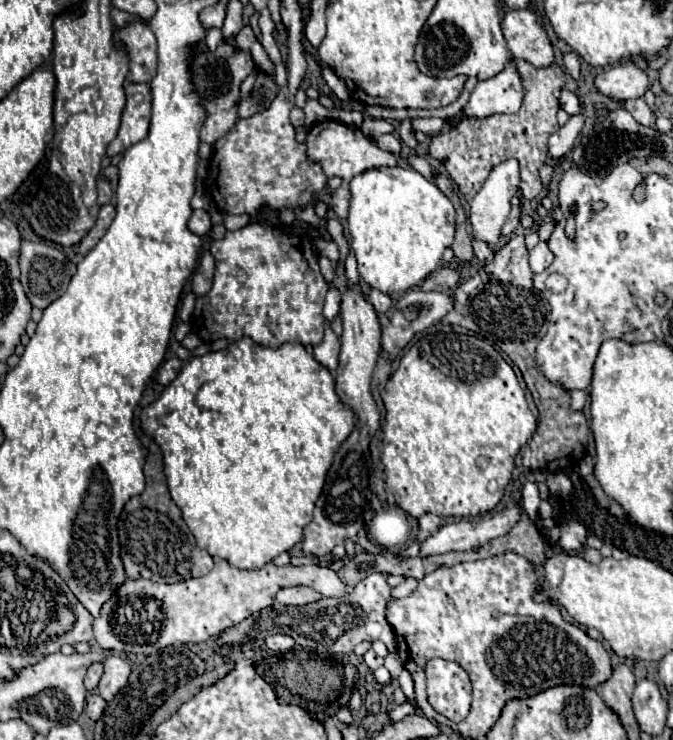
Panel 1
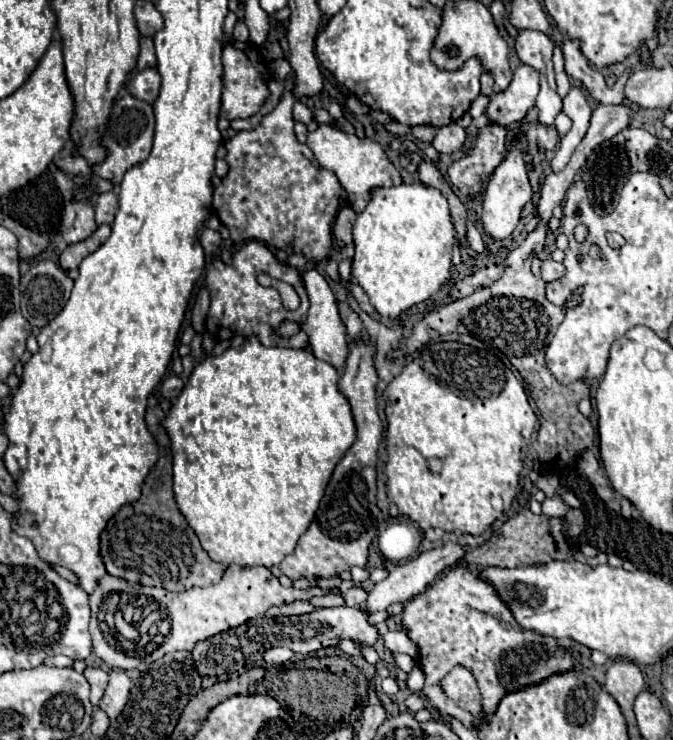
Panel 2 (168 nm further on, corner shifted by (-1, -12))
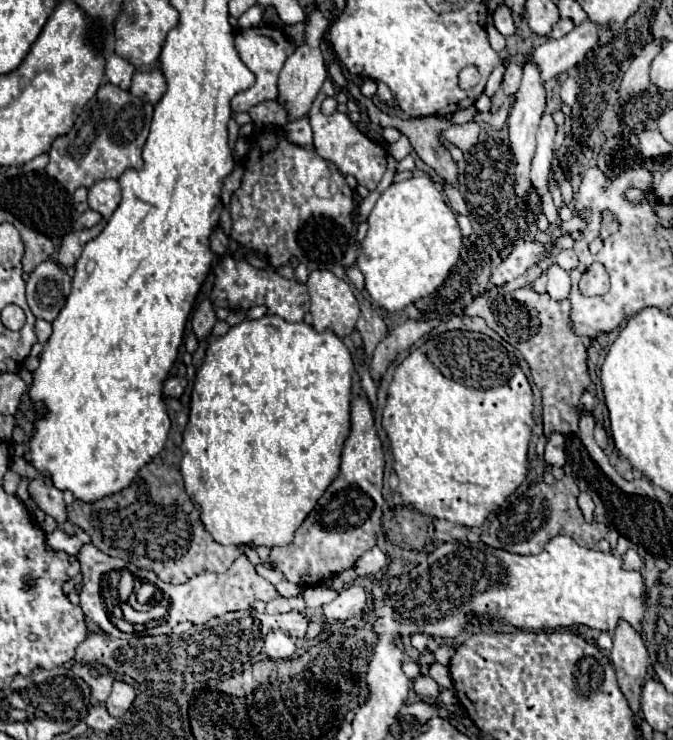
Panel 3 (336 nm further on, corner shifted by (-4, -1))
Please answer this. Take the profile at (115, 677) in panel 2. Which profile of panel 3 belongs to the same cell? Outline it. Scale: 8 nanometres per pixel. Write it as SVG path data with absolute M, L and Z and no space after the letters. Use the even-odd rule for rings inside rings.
M114 679L114 685L112 685L112 693L106 701L106 707L110 711L110 715L114 717L122 717L122 713L126 713L126 709L132 705L136 693L134 693L134 687L124 681L124 679Z

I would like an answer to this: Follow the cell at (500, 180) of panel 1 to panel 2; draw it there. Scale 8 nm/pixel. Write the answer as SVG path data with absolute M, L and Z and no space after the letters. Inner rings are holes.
M513 136L511 138L511 146L507 150L507 156L503 158L503 162L495 168L493 178L487 186L487 194L483 200L483 228L489 236L493 238L507 238L511 236L511 232L515 230L515 226L521 220L521 210L523 206L531 200L533 190L527 178L527 170L525 170L525 160L523 160L523 138L521 136Z

